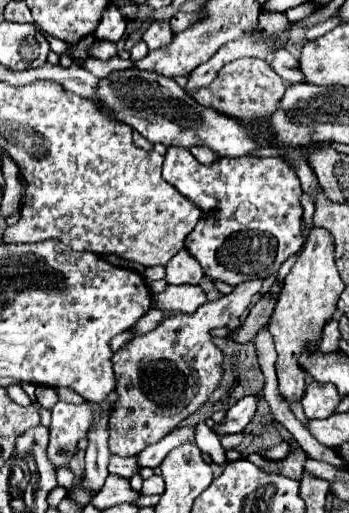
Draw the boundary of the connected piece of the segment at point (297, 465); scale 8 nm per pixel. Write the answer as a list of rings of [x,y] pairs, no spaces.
[[[291,440],[289,442],[291,444],[291,454],[283,460],[283,464],[279,466],[279,468],[265,468],[265,472],[279,472],[279,474],[283,474],[283,476],[287,476],[287,478],[293,478],[293,480],[301,480],[301,476],[303,476],[303,462],[305,462],[305,452],[297,446],[297,442],[295,440]]]

